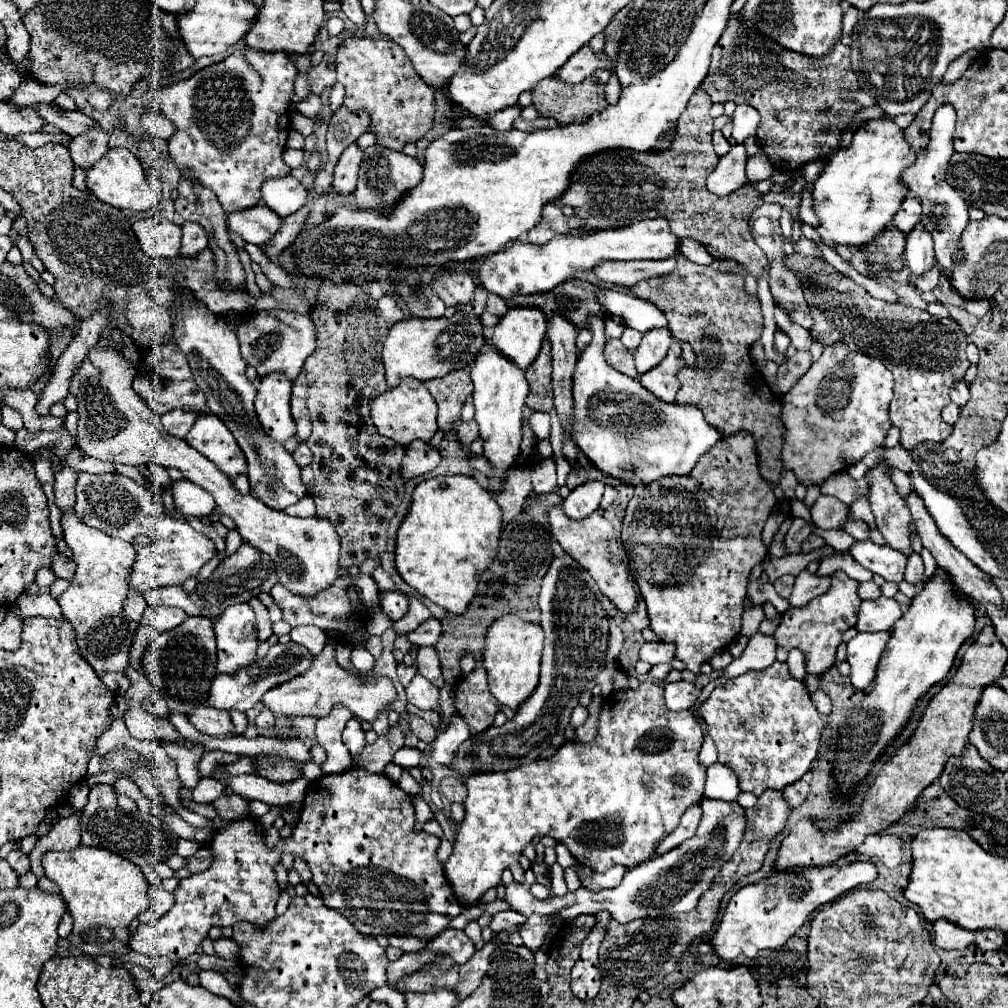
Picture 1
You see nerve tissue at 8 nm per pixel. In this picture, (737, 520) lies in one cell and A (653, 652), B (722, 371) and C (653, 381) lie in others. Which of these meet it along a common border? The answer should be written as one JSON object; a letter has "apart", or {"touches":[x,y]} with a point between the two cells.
{"A":{"touches":[671,642]},"B":{"touches":[754,450]},"C":"apart"}

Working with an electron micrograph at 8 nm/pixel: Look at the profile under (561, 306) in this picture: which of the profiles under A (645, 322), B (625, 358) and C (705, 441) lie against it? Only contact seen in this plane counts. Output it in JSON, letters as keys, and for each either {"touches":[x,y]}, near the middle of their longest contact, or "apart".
{"A":{"touches":[598,297]},"B":"apart","C":{"touches":[589,316]}}

